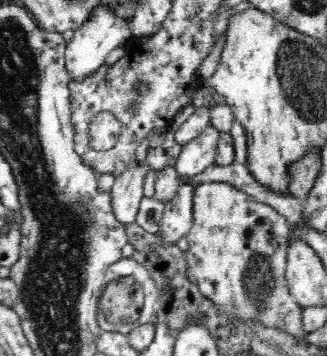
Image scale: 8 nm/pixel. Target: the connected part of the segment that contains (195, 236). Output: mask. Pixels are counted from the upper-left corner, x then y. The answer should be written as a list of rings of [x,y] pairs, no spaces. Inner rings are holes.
[[[207,182],[195,190],[193,219],[192,228],[186,235],[189,248],[185,255],[188,277],[196,284],[200,294],[210,300],[233,327],[249,323],[265,329],[277,329],[295,338],[302,335],[303,307],[295,301],[287,286],[287,247],[292,233],[285,217],[273,208],[256,202],[232,184]]]

